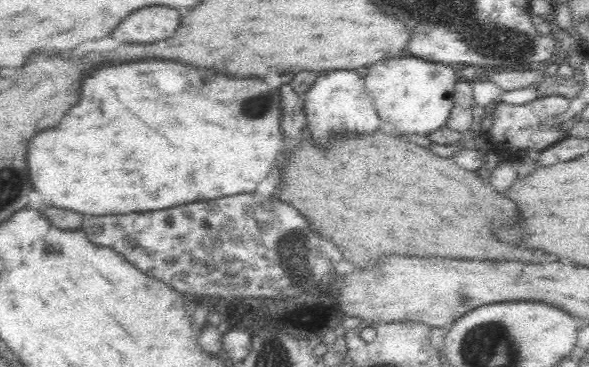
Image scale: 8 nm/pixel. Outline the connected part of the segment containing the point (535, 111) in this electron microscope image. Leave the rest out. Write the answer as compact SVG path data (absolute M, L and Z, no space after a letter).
M550 95L544 99L536 99L524 105L508 105L508 103L500 103L498 107L494 107L492 111L492 129L486 133L486 141L492 145L492 155L508 155L510 159L518 157L526 157L526 151L544 151L548 145L566 139L568 131L560 129L560 125L548 125L548 119L552 117L560 117L562 113L568 111L570 107L568 97L562 95Z

